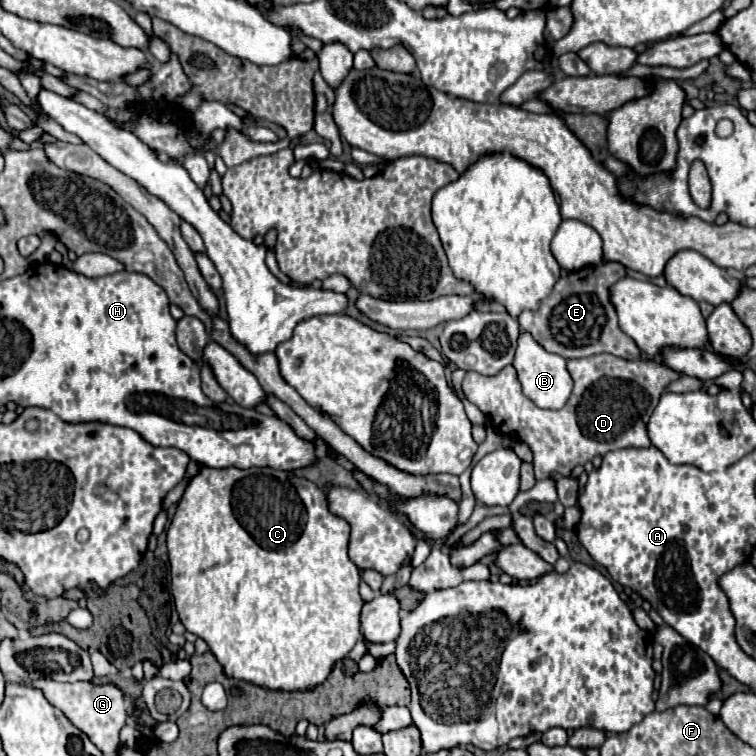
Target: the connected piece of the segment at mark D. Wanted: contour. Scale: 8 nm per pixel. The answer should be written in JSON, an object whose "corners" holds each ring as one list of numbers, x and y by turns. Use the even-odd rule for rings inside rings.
{"corners":[[612,354,568,360,568,372,574,378,574,390,560,410,538,408,526,398,514,366,502,368,496,376,466,372,462,384,466,398,492,420,496,432,518,438,532,448,538,480,548,478,552,472,570,476,578,464,584,464,598,454,604,456,606,452,620,448,648,448,650,438,646,424,668,384,682,378,682,374,652,358,628,362]]}

